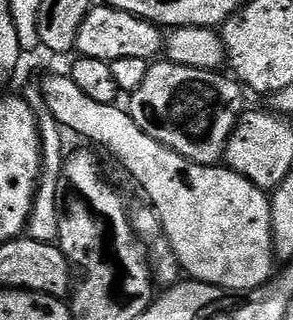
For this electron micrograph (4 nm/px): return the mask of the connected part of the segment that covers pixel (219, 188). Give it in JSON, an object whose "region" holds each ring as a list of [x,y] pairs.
{"region":[[[65,73],[48,75],[46,79],[41,80],[40,87],[45,102],[44,108],[57,120],[63,131],[69,132],[71,130],[72,133],[79,134],[80,137],[87,138],[88,141],[95,142],[98,146],[103,146],[134,177],[135,184],[146,193],[147,200],[154,205],[152,207],[153,213],[156,215],[158,223],[162,225],[162,231],[166,233],[170,247],[174,249],[174,255],[178,258],[179,267],[185,273],[187,270],[190,273],[187,275],[193,281],[207,282],[225,290],[251,290],[252,288],[260,288],[265,282],[270,281],[276,270],[276,259],[274,256],[274,233],[270,230],[270,198],[268,197],[267,191],[256,188],[256,184],[252,184],[247,178],[240,176],[237,172],[227,168],[225,165],[215,164],[213,166],[205,166],[204,164],[189,162],[184,156],[172,152],[164,144],[160,144],[155,138],[148,136],[148,132],[144,132],[140,128],[140,124],[136,124],[136,120],[132,120],[129,109],[122,107],[121,110],[121,105],[118,104],[100,104],[97,100],[92,100],[89,96],[84,96],[84,92],[80,92],[80,88],[76,88],[74,81]]]}

